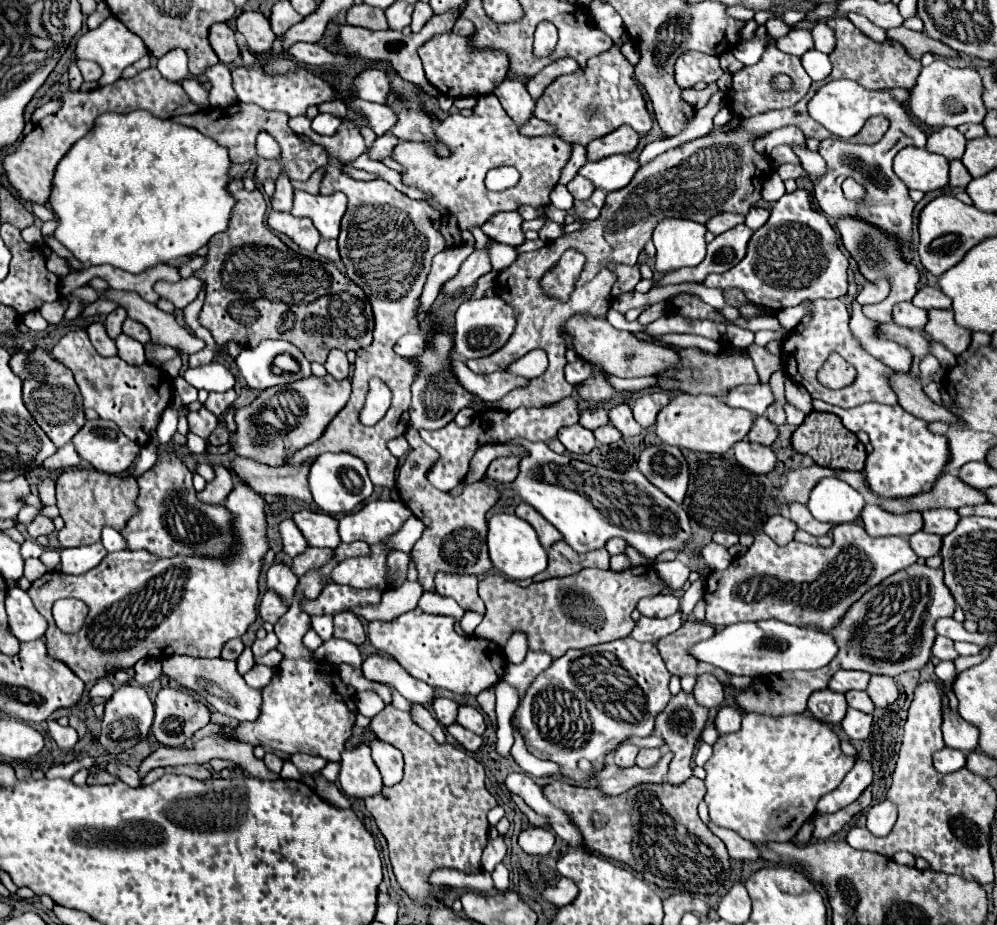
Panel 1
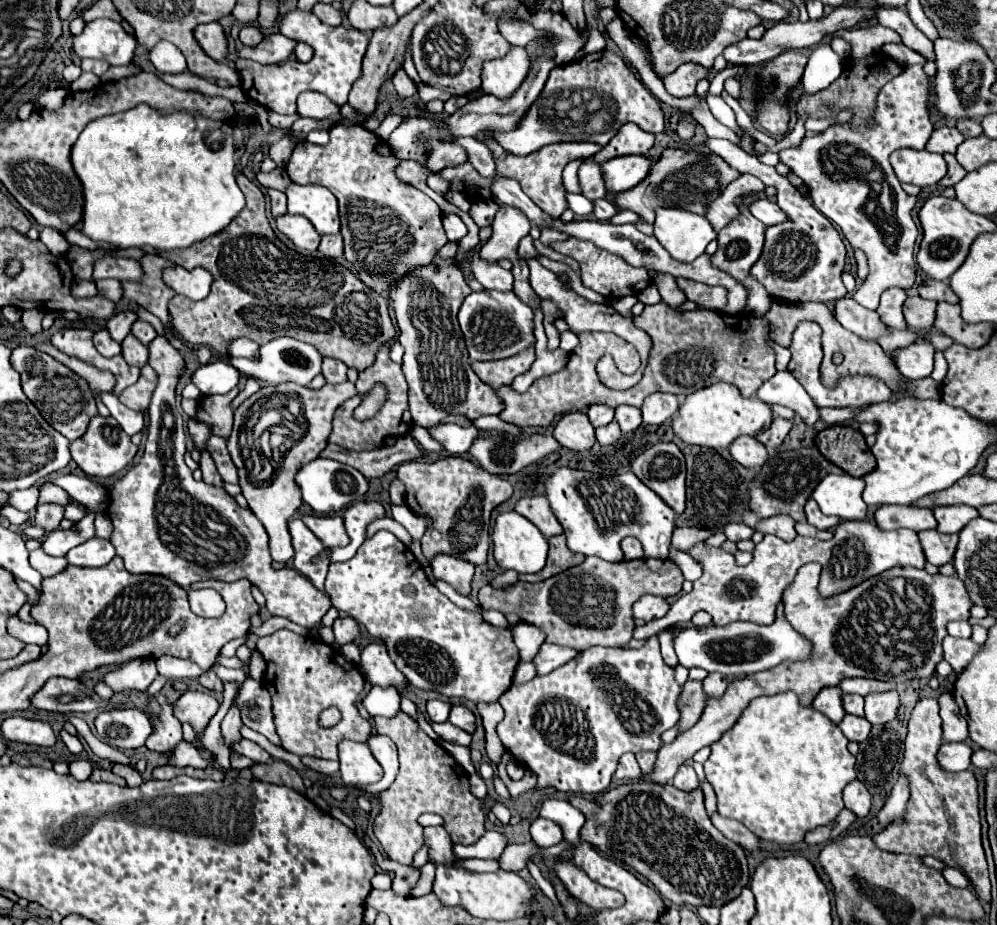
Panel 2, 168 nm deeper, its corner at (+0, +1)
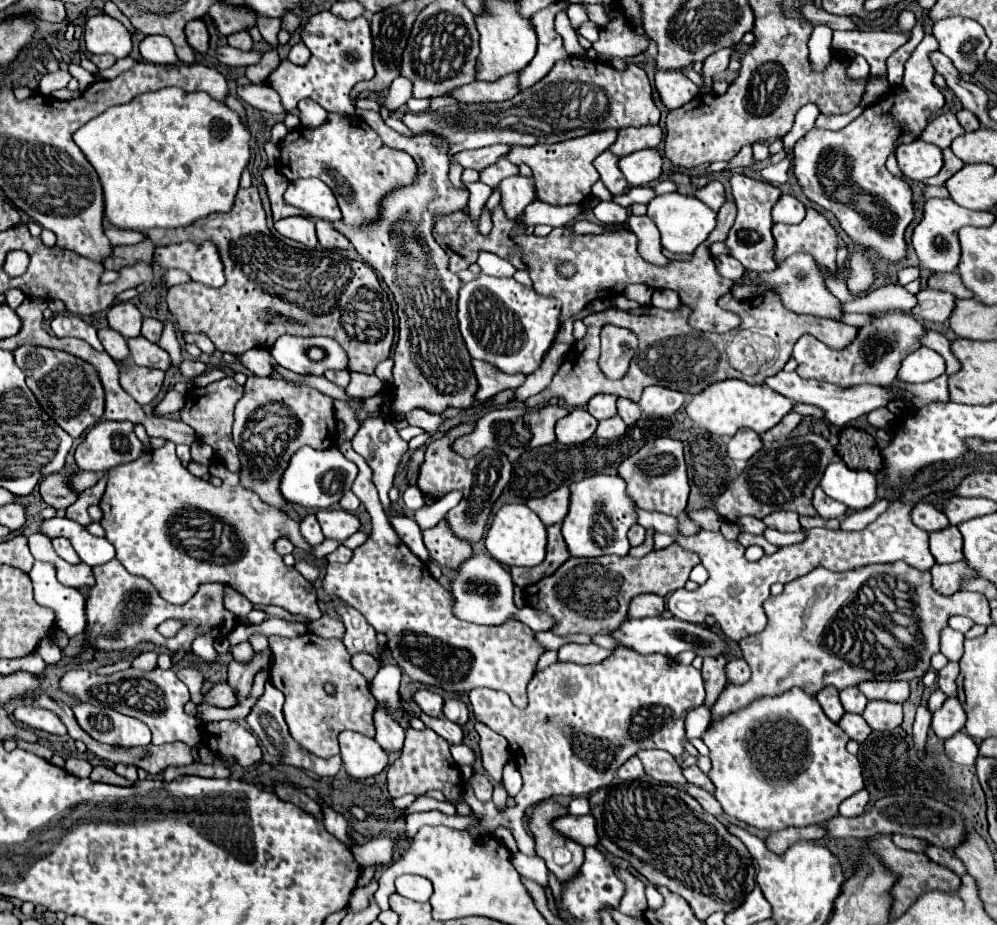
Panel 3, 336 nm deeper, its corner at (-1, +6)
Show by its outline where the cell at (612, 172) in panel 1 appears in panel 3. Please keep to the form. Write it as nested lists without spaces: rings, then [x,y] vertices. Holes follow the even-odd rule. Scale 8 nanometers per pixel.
[[[639,150],[619,158],[619,170],[629,186],[645,186],[661,176],[663,158],[657,150]]]

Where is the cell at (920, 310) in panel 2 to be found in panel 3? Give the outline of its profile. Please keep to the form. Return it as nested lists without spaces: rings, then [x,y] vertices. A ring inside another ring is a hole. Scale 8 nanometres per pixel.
[[[925,288],[917,294],[917,306],[911,310],[911,314],[921,322],[941,324],[949,318],[953,306],[955,306],[953,294]]]

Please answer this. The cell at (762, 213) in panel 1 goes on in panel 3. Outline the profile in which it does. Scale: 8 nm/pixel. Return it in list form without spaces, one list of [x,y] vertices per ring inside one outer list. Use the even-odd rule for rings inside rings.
[[[783,194],[773,210],[771,210],[771,216],[773,216],[773,222],[785,222],[785,224],[799,224],[805,216],[805,206],[803,202],[799,202],[797,198],[793,196],[787,196]]]

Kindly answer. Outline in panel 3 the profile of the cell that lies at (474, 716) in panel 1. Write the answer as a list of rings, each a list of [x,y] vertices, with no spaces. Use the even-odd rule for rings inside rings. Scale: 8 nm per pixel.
[[[447,698],[447,700],[445,700],[445,710],[443,710],[443,714],[445,714],[449,720],[453,720],[453,722],[457,722],[457,724],[461,724],[461,726],[465,726],[465,722],[469,720],[469,708],[465,706],[465,702],[461,702],[461,700],[457,700],[457,698]]]

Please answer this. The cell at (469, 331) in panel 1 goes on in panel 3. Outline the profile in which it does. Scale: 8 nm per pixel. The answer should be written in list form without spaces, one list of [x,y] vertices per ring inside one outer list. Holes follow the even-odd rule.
[[[479,276],[459,290],[459,330],[471,358],[489,362],[507,374],[531,374],[559,330],[559,302],[537,294],[515,278]]]

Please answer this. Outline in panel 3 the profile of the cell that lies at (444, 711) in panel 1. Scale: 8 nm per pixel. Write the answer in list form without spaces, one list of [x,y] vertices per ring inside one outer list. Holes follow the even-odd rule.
[[[419,690],[419,692],[415,692],[415,702],[421,706],[421,710],[425,712],[425,714],[429,714],[429,716],[435,716],[435,718],[439,718],[439,716],[443,716],[443,696],[439,696],[439,694],[435,694],[435,692],[431,692],[431,690]]]

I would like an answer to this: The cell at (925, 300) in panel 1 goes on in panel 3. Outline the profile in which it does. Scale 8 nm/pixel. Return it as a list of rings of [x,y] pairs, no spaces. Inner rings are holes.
[[[957,272],[953,274],[931,274],[929,276],[929,288],[933,290],[943,290],[943,292],[951,292],[955,298],[973,298],[973,292],[967,290],[959,278]]]

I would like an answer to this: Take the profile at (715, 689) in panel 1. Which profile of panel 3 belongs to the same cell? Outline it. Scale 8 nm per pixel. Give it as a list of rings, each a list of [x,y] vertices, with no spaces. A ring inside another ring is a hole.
[[[731,660],[725,666],[725,674],[727,674],[727,682],[745,684],[749,680],[749,666],[745,660]]]

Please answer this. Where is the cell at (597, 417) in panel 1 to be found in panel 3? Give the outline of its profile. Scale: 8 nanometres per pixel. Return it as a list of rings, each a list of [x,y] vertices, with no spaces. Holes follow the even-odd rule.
[[[607,394],[593,396],[593,398],[589,400],[589,404],[587,404],[587,410],[589,410],[589,414],[591,414],[595,420],[613,418],[613,416],[617,414],[615,402],[617,402],[617,398],[613,398],[613,396],[607,396]]]

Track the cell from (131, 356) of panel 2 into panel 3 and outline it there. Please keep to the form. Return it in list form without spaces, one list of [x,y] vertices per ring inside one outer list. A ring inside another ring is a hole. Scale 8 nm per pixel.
[[[143,336],[137,338],[129,338],[129,352],[131,352],[131,360],[137,366],[147,366],[147,368],[159,368],[159,370],[169,370],[171,362],[169,356],[165,354],[165,350],[161,350],[159,346],[155,346],[153,342],[149,342]]]

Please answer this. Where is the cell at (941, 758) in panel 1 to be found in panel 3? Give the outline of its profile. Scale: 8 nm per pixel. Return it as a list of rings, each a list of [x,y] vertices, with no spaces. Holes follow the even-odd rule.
[[[961,730],[955,736],[945,740],[945,754],[955,764],[973,766],[975,760],[977,760],[977,754],[979,754],[979,746],[977,746],[977,742],[967,732]]]

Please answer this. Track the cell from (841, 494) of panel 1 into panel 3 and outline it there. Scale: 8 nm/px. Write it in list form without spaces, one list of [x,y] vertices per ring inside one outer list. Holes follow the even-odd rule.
[[[845,462],[829,464],[819,486],[829,498],[843,502],[849,510],[865,510],[877,498],[875,474],[851,470]]]

